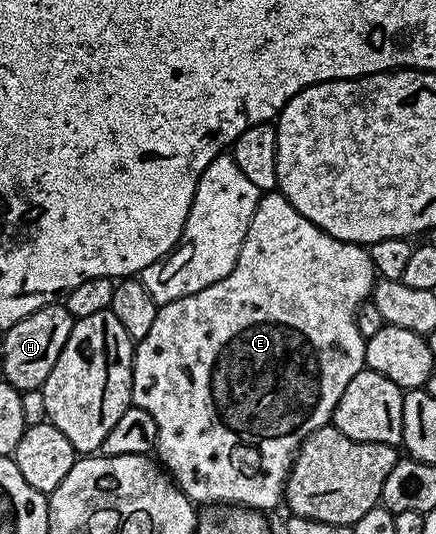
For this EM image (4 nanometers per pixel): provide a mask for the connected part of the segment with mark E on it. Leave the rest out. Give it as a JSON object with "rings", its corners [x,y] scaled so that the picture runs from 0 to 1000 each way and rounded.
{"rings":[[[628,356],[606,361],[585,386],[567,446],[557,446],[557,461],[530,513],[447,551],[429,551],[429,558],[401,558],[401,566],[383,566],[362,575],[356,603],[339,620],[337,633],[312,639],[310,644],[300,757],[303,762],[337,768],[337,775],[346,775],[360,800],[358,860],[445,946],[541,944],[557,951],[610,955],[608,951],[626,951],[635,942],[647,942],[654,899],[663,891],[663,875],[672,871],[672,856],[683,839],[716,809],[748,800],[761,788],[778,743],[787,730],[796,730],[796,715],[805,715],[805,708],[814,708],[814,700],[823,700],[837,687],[839,637],[823,625],[819,582],[828,569],[849,560],[858,530],[856,493],[830,459],[750,438],[739,427],[695,408],[695,401],[686,401],[686,393],[677,393],[677,386],[667,386],[667,378],[642,358]]]}

